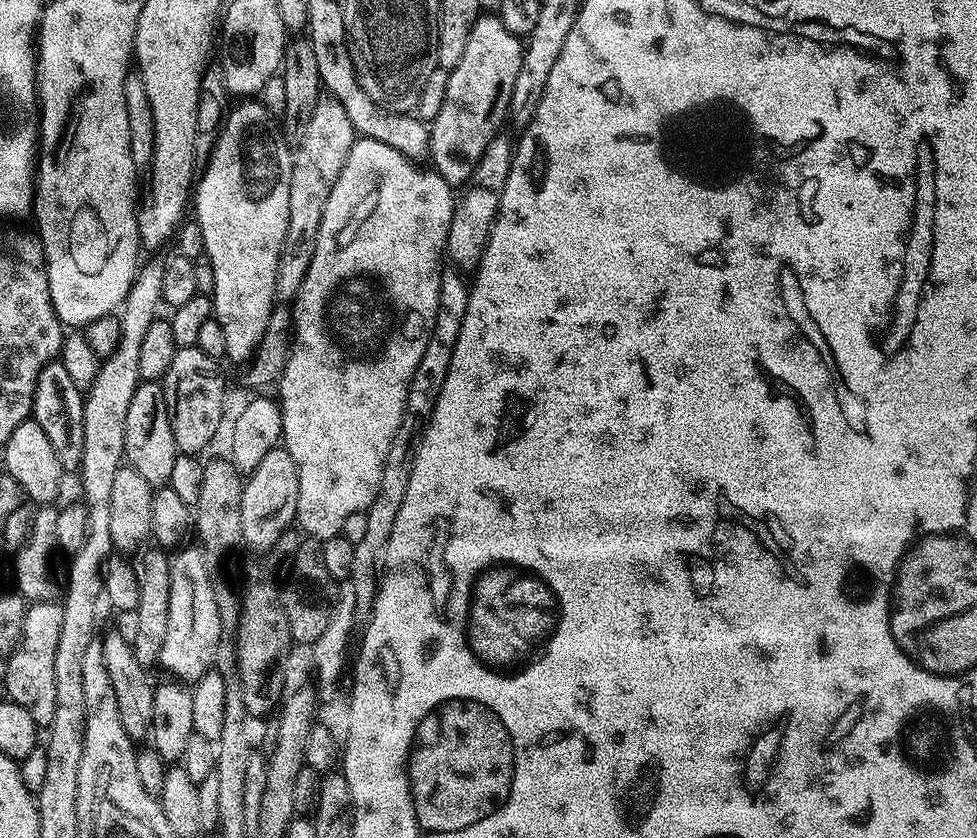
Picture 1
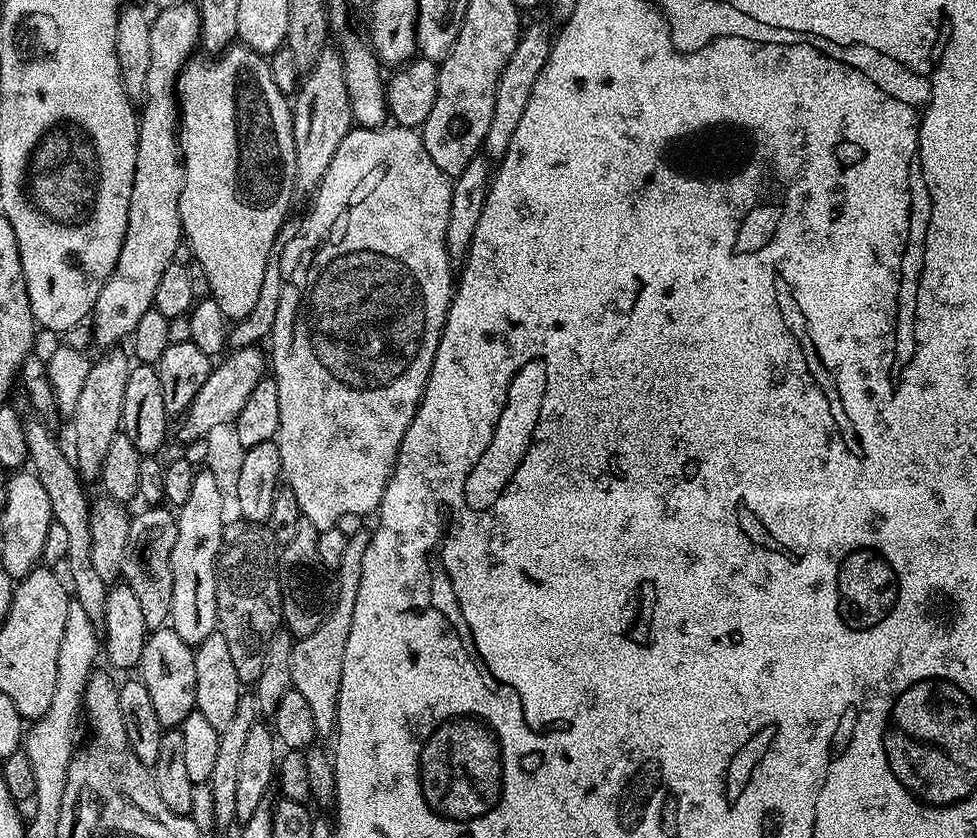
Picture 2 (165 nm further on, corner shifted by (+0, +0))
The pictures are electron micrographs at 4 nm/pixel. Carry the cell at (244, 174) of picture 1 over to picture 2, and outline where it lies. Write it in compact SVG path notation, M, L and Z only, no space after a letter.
M239 42L233 43L219 55L213 55L208 60L193 58L185 64L180 72L177 84L178 103L180 106L180 149L184 151L184 185L180 199L180 227L183 239L192 248L192 258L195 263L206 270L206 278L210 282L211 299L222 306L222 314L226 314L229 321L235 322L246 318L254 305L258 303L258 293L262 290L262 282L266 270L270 267L268 255L273 255L277 247L276 235L280 233L281 226L286 222L284 216L292 204L294 189L296 187L296 151L294 150L294 134L292 133L292 110L289 97L278 90L274 82L272 65L267 55L261 54Z

